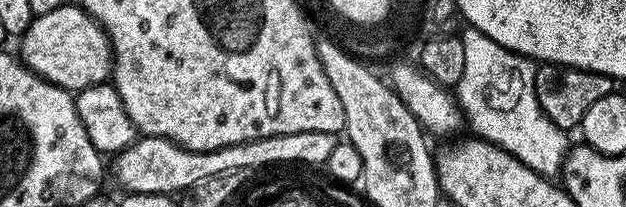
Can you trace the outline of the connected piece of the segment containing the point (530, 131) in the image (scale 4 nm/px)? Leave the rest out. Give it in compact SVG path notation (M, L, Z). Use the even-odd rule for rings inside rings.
M468 27L459 34L462 47L466 50L466 68L462 71L462 79L454 86L455 96L461 114L472 124L472 129L477 138L490 142L510 155L514 155L526 167L534 172L541 173L543 177L555 178L561 172L564 159L570 148L569 134L558 128L542 111L536 98L536 70L537 66L521 53L510 51L502 47L498 41L490 39L482 31Z

